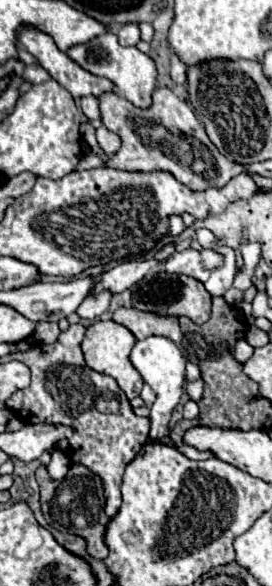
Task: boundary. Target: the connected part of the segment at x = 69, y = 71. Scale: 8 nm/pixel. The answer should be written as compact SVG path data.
M21 26L19 42L39 60L39 64L63 86L67 88L73 98L81 98L87 94L101 96L103 92L113 92L115 86L107 78L89 74L85 68L77 66L65 52L57 50L57 44L49 34L41 30L29 30L29 26Z

